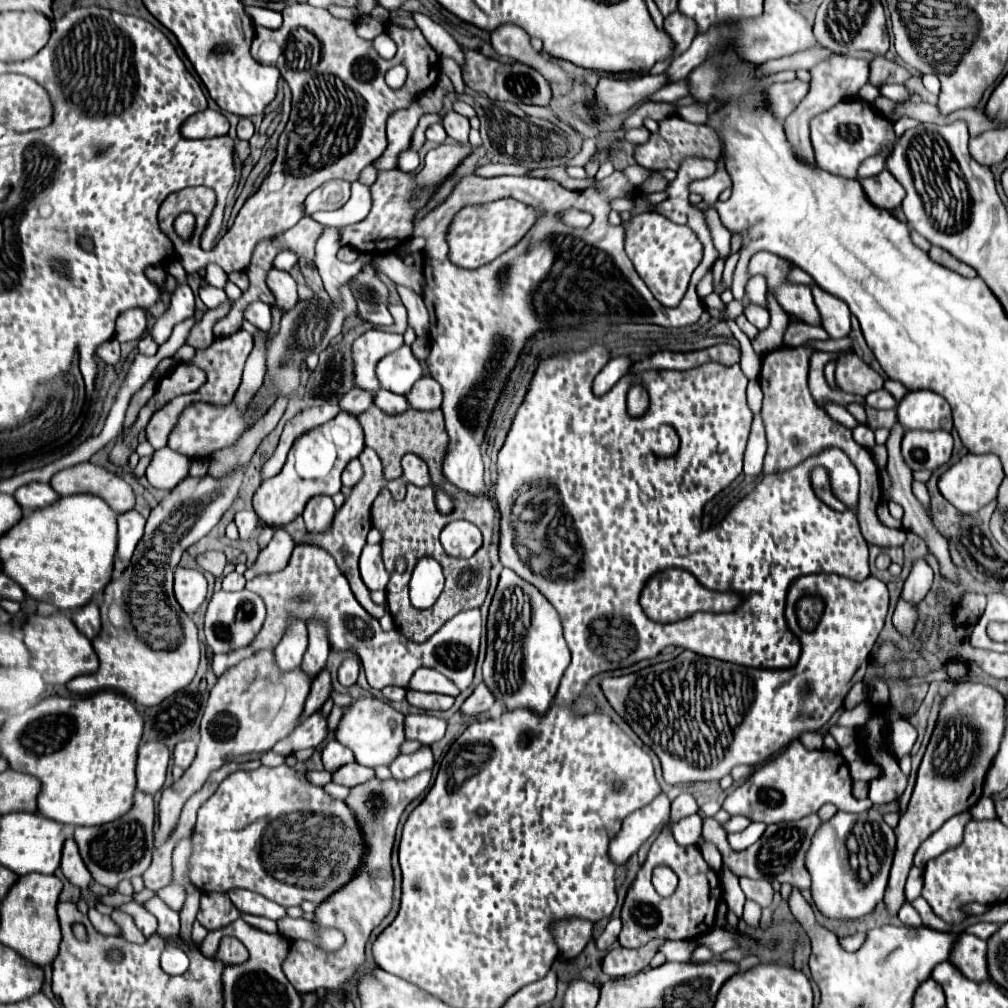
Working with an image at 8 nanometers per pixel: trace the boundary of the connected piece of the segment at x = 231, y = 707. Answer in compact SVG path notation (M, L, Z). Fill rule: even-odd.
M268 649L246 661L240 661L238 667L228 669L210 691L210 699L200 723L202 739L198 743L194 765L190 765L184 775L166 791L162 791L158 805L162 835L168 837L170 829L174 829L178 823L182 805L188 801L188 797L192 797L192 793L202 789L212 771L220 769L232 757L270 751L282 737L292 733L292 729L300 723L300 713L308 691L310 679L300 669L278 673L278 669L274 669L274 653Z

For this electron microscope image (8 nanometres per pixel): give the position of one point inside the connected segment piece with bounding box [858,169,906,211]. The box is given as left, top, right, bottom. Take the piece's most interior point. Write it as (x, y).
(884, 190)

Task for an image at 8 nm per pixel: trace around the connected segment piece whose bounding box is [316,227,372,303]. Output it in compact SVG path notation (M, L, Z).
M328 227L328 231L316 243L316 267L318 267L318 273L324 281L326 293L336 303L338 303L338 297L340 297L340 293L338 293L340 283L350 281L358 273L358 269L372 259L370 253L365 253L368 257L359 256L359 261L356 261L356 263L338 261L338 257L336 257L336 253L340 249L338 247L338 235L336 235L338 231L340 231L338 227Z

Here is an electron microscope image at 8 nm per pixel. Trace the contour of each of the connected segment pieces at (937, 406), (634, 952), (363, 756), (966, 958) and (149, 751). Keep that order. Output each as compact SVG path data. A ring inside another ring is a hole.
M908 391L896 407L898 421L908 429L952 431L950 405L934 391Z
M652 939L650 943L646 943L644 947L638 947L638 949L626 949L626 947L612 949L602 961L602 971L614 979L626 977L626 975L636 975L650 967L652 957L656 955L658 947L664 941L666 939Z
M358 697L348 707L342 709L342 719L336 727L336 741L344 747L352 749L356 763L366 767L376 765L390 765L394 757L400 753L400 745L404 743L404 731L402 731L404 715L392 709L388 703L376 699L376 697Z
M960 933L954 941L948 961L962 971L966 979L986 981L990 979L986 973L986 941L978 939L970 933Z
M160 741L144 743L138 749L136 763L136 789L148 795L154 795L162 789L166 779L166 769L170 761L170 751Z

